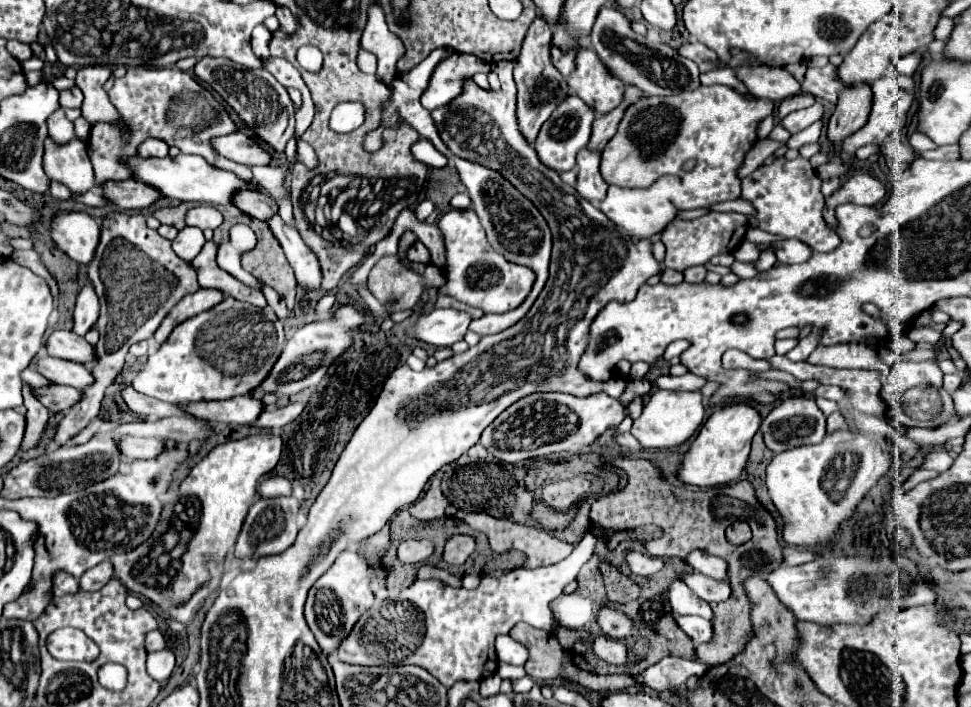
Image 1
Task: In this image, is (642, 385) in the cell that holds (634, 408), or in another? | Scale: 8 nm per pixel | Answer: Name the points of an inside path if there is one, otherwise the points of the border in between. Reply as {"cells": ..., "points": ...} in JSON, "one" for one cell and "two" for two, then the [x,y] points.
{"cells":"two","points":[[625,406],[636,395],[643,395],[644,397]]}

